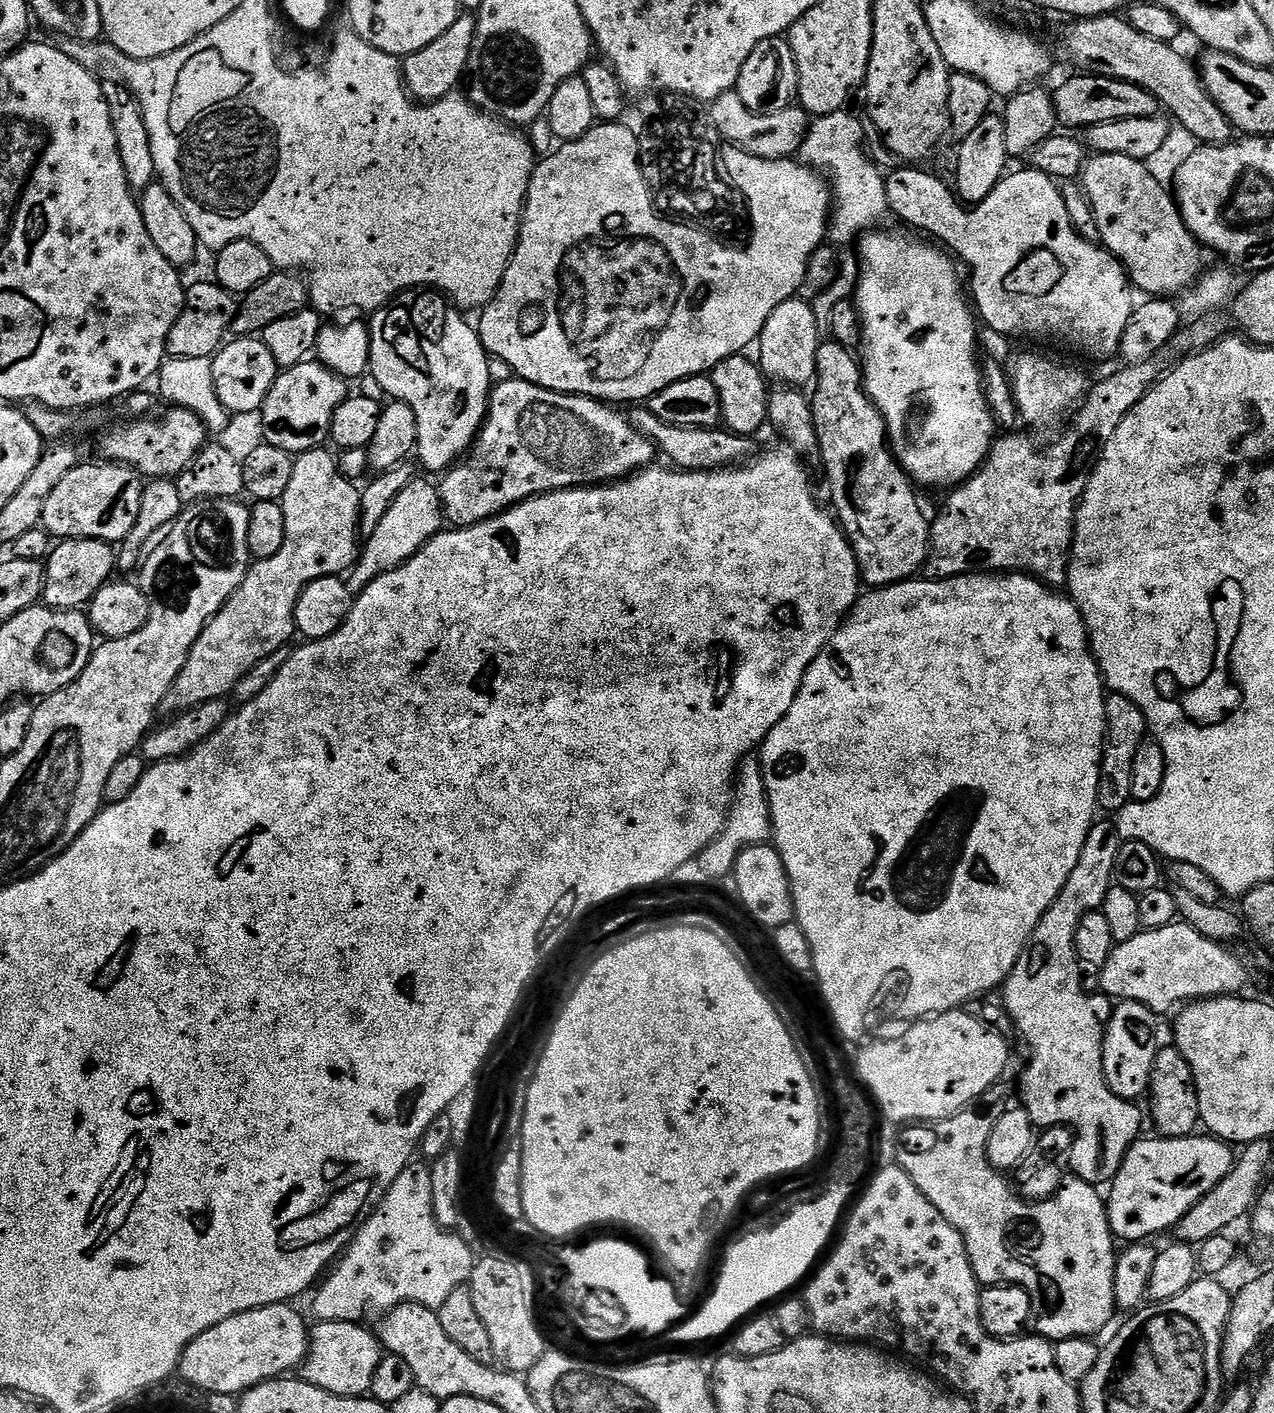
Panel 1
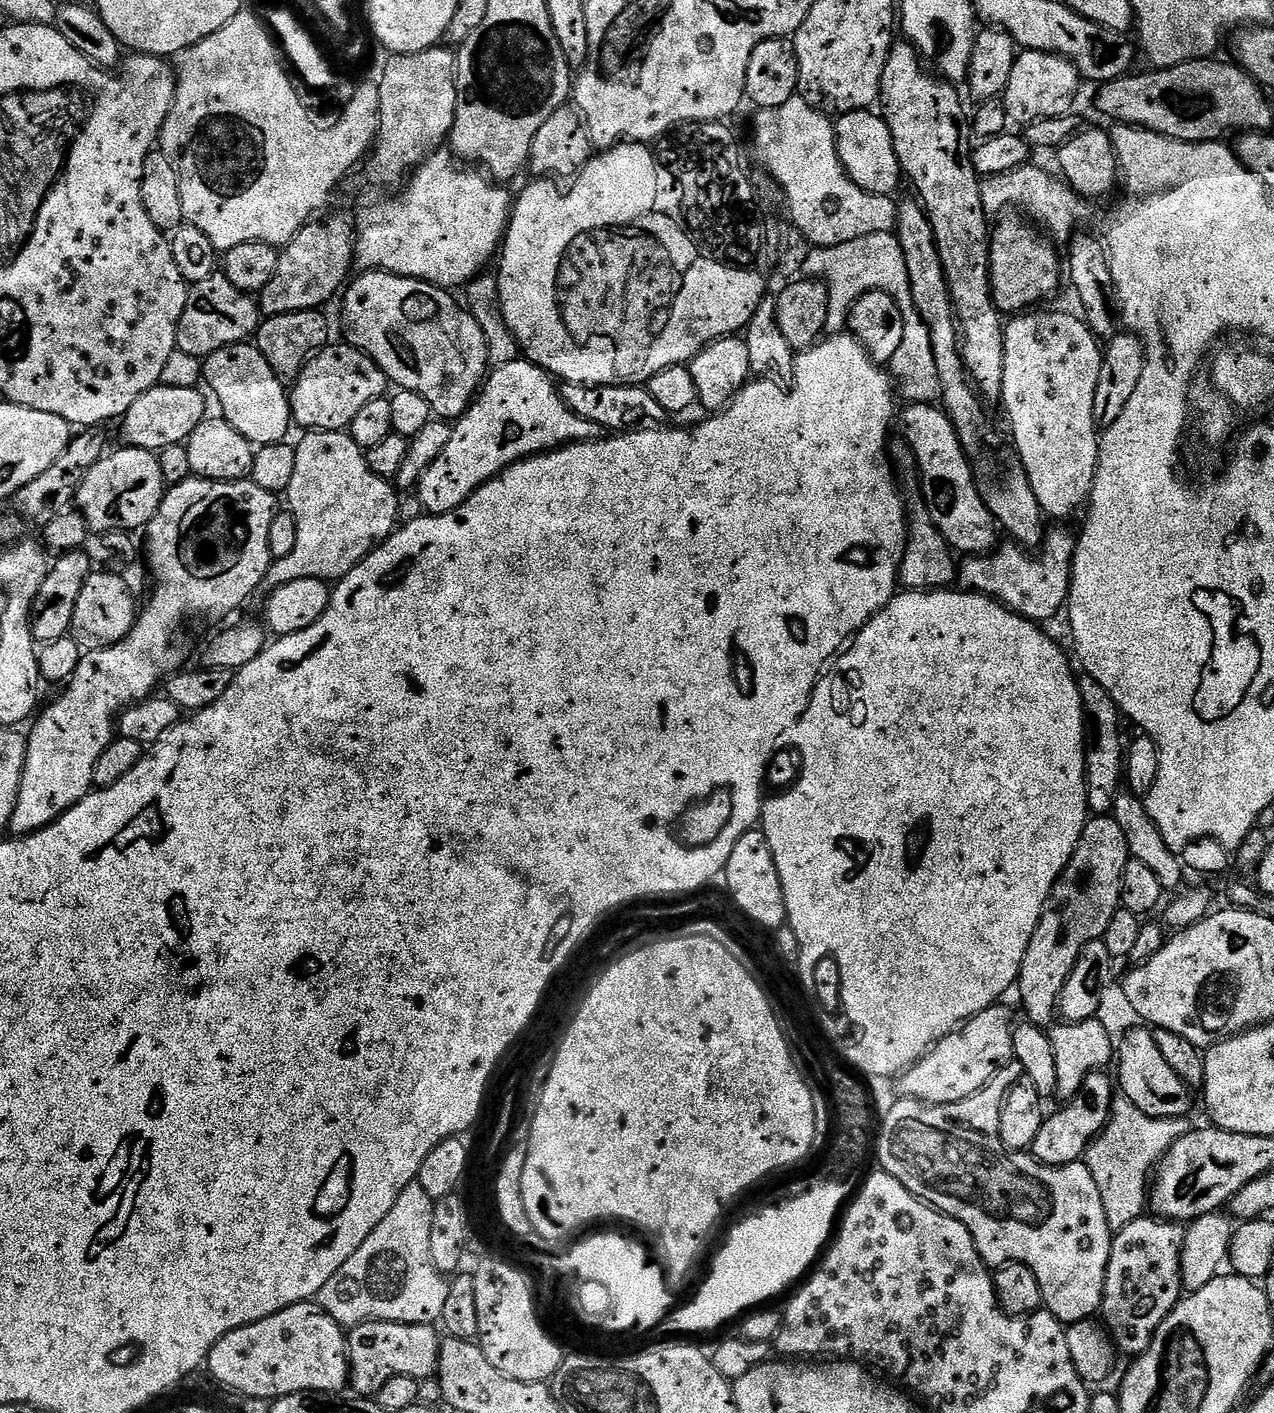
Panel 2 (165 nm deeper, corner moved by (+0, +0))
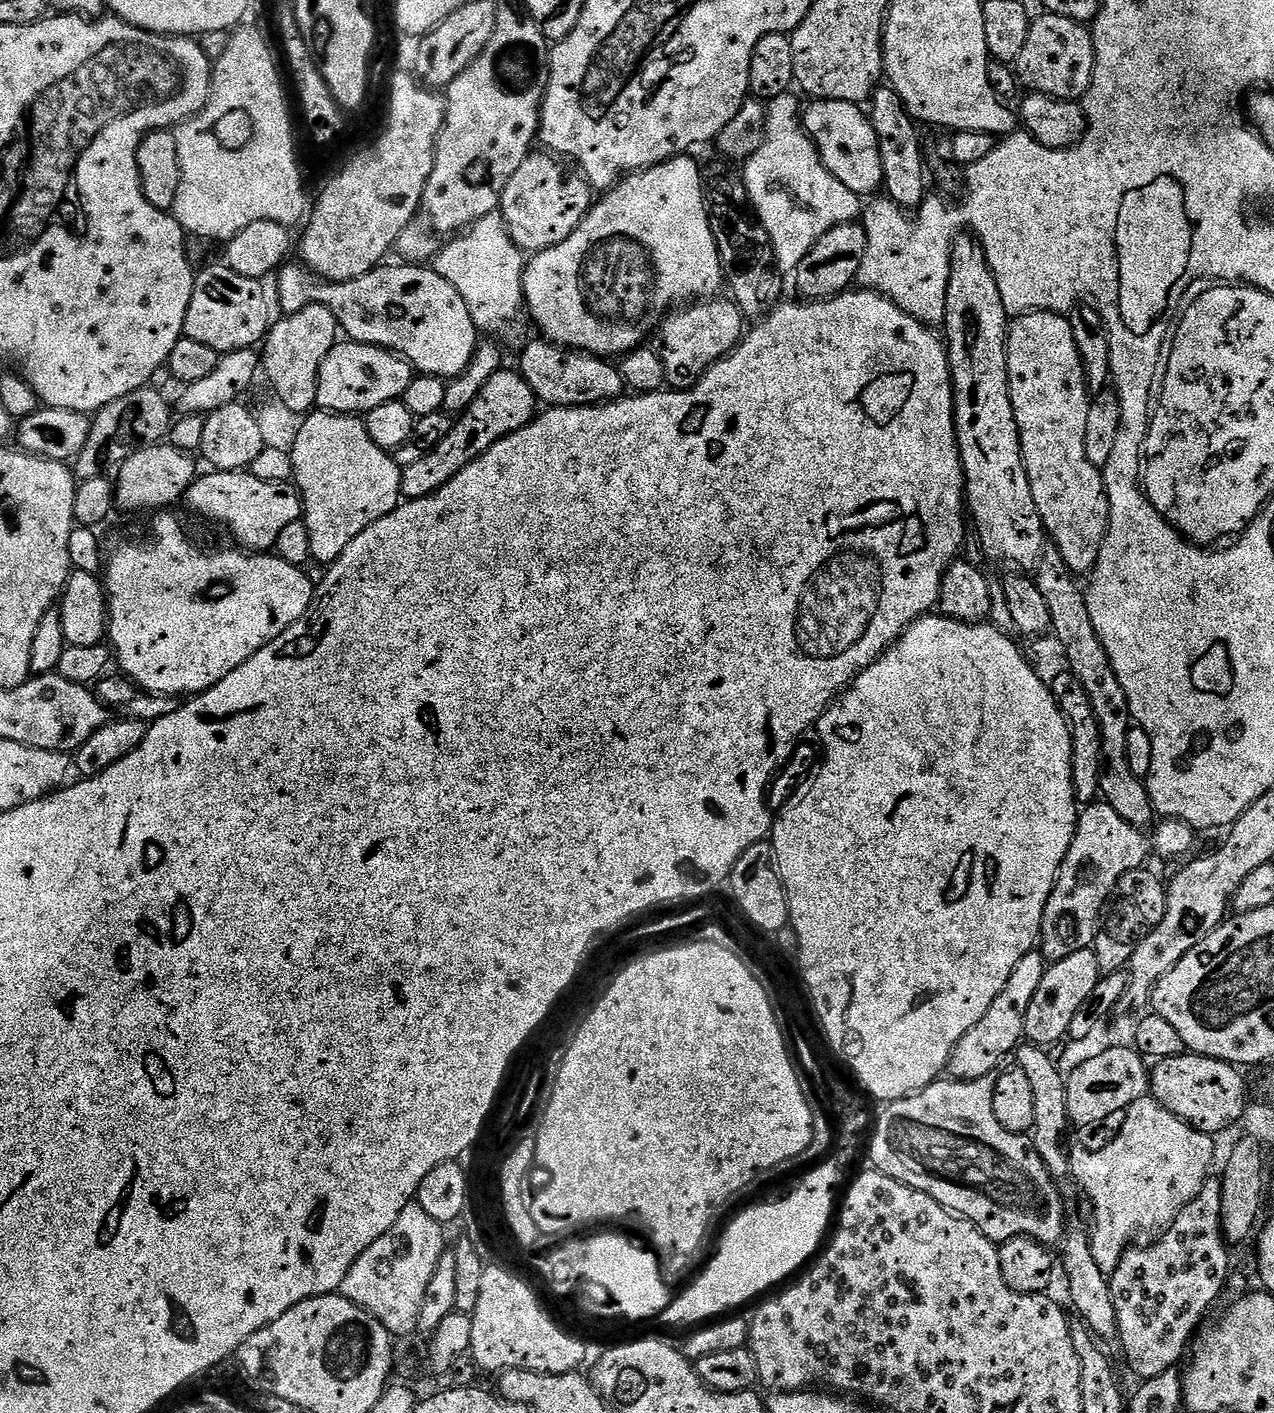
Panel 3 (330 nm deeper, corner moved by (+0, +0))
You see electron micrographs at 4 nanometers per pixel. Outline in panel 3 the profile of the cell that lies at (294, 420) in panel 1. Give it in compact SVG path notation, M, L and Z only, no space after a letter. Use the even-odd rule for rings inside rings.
M337 342L320 367L316 408L341 414L366 414L374 406L382 406L382 402L401 399L413 378L412 365L394 352L369 344Z

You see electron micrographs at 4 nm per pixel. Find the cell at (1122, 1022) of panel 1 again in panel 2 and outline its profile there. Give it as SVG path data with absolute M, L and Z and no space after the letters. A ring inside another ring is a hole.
M1137 1026L1129 1029L1118 1040L1118 1064L1120 1060L1120 1080L1118 1076L1119 1091L1142 1114L1170 1118L1171 1116L1187 1117L1192 1108L1192 1096L1187 1084L1170 1070L1166 1058L1162 1058L1162 1050L1158 1050L1158 1042L1153 1029L1148 1026ZM1192 1095L1192 1096L1191 1096Z

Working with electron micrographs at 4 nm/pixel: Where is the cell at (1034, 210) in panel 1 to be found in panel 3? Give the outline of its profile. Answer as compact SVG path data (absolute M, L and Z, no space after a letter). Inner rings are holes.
M812 100L809 105L802 112L802 127L816 144L826 170L861 198L867 197L867 192L879 189L884 183L884 175L878 134L874 134L869 113L861 105L850 102Z

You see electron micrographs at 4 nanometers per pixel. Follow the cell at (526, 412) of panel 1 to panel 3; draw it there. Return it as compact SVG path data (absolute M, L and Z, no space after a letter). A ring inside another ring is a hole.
M519 371L496 372L494 378L490 378L490 382L482 386L482 394L478 394L478 398L474 398L471 406L453 423L450 434L442 438L438 447L426 454L426 458L418 458L414 466L403 469L401 497L404 500L417 500L436 495L439 488L450 482L450 478L457 476L466 465L477 460L486 450L490 450L494 442L522 430L531 420L535 420L537 415L536 395L532 393Z

